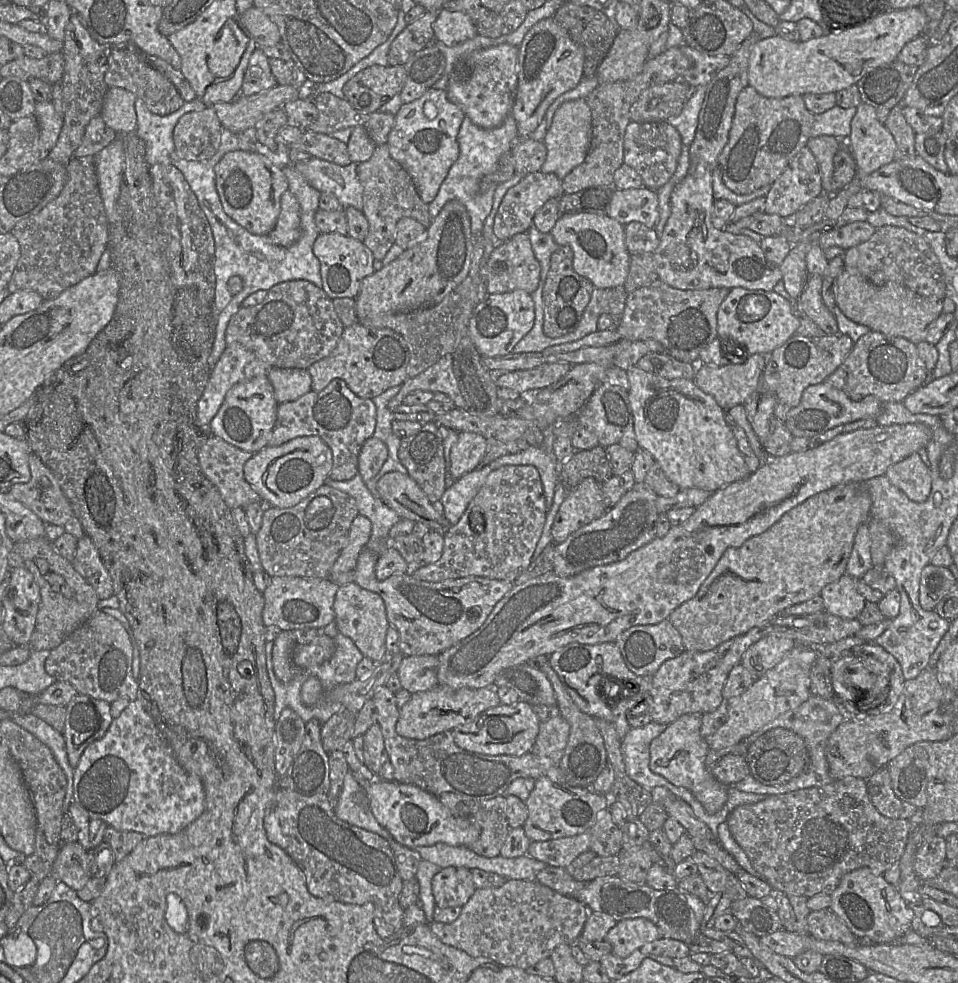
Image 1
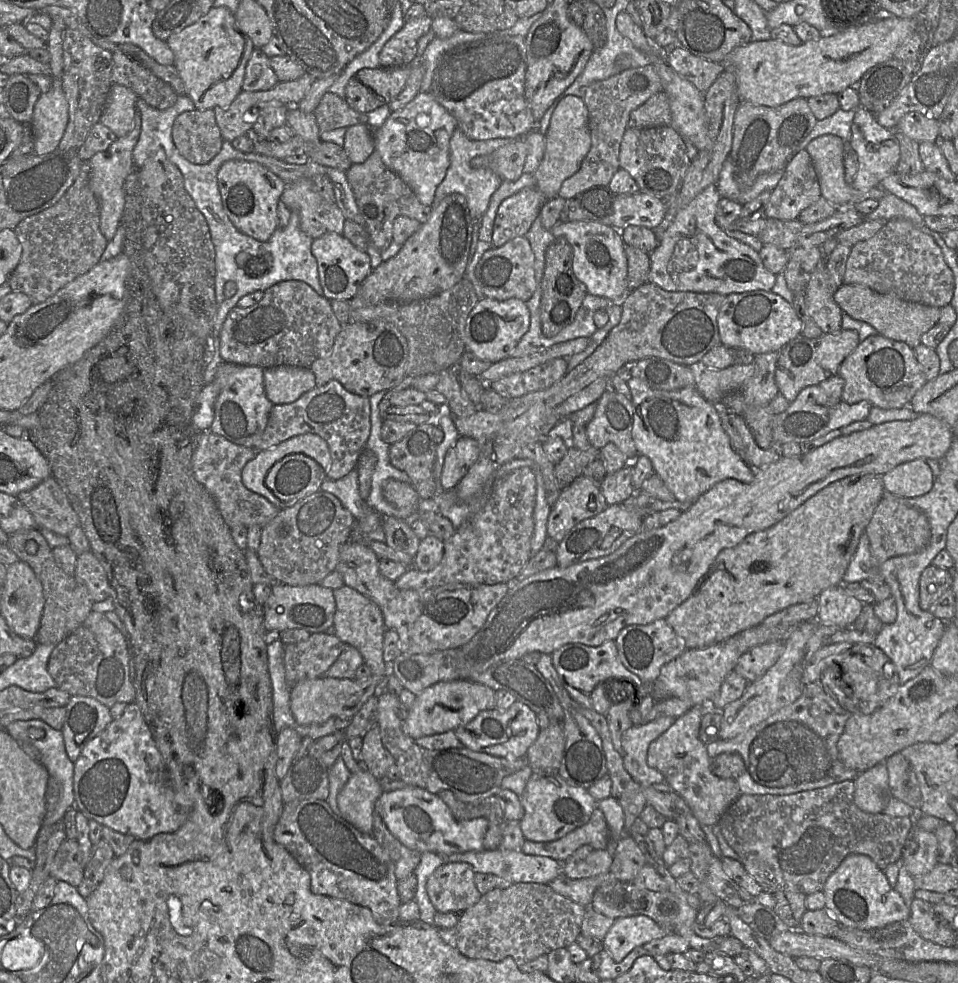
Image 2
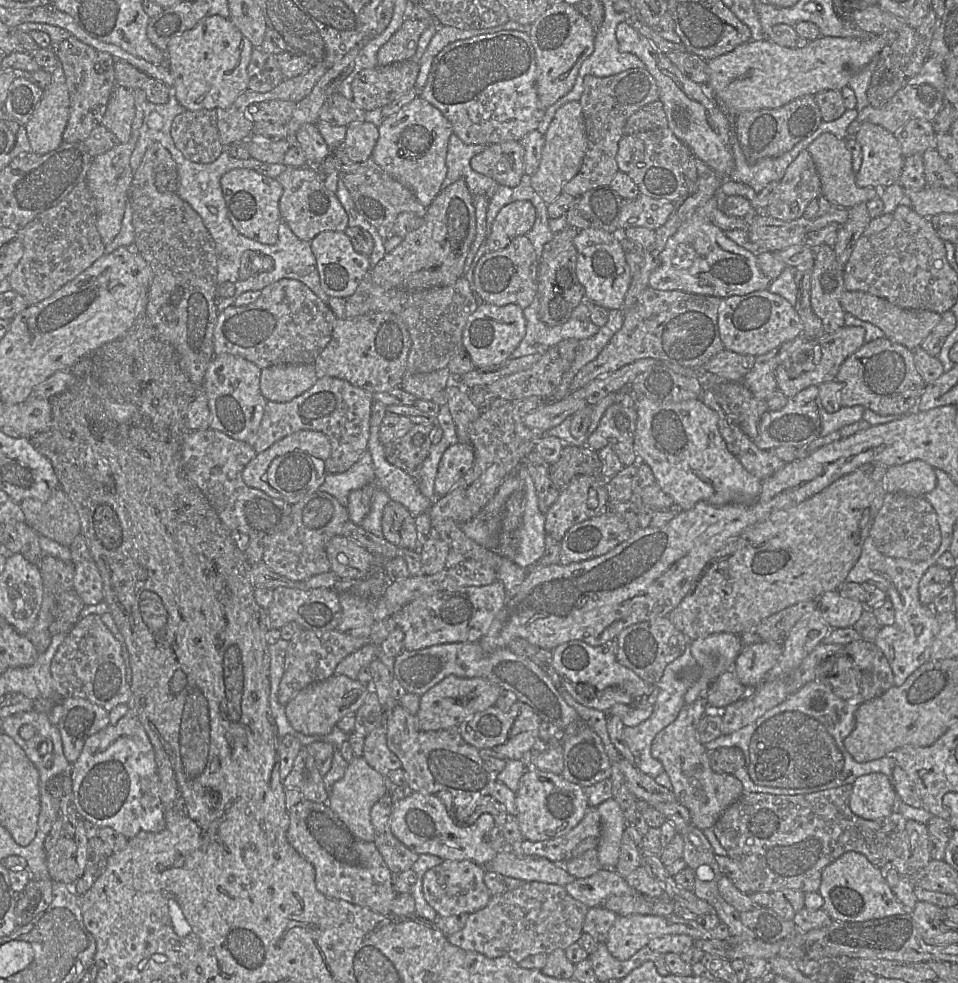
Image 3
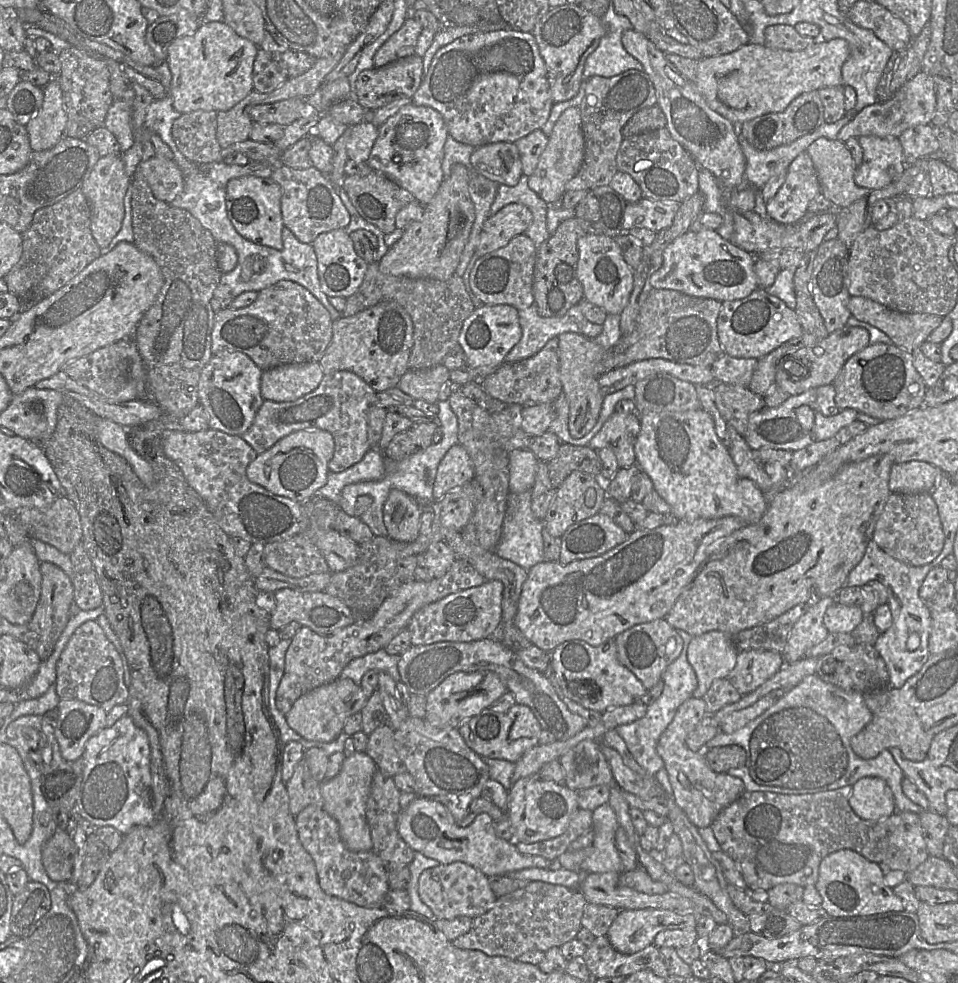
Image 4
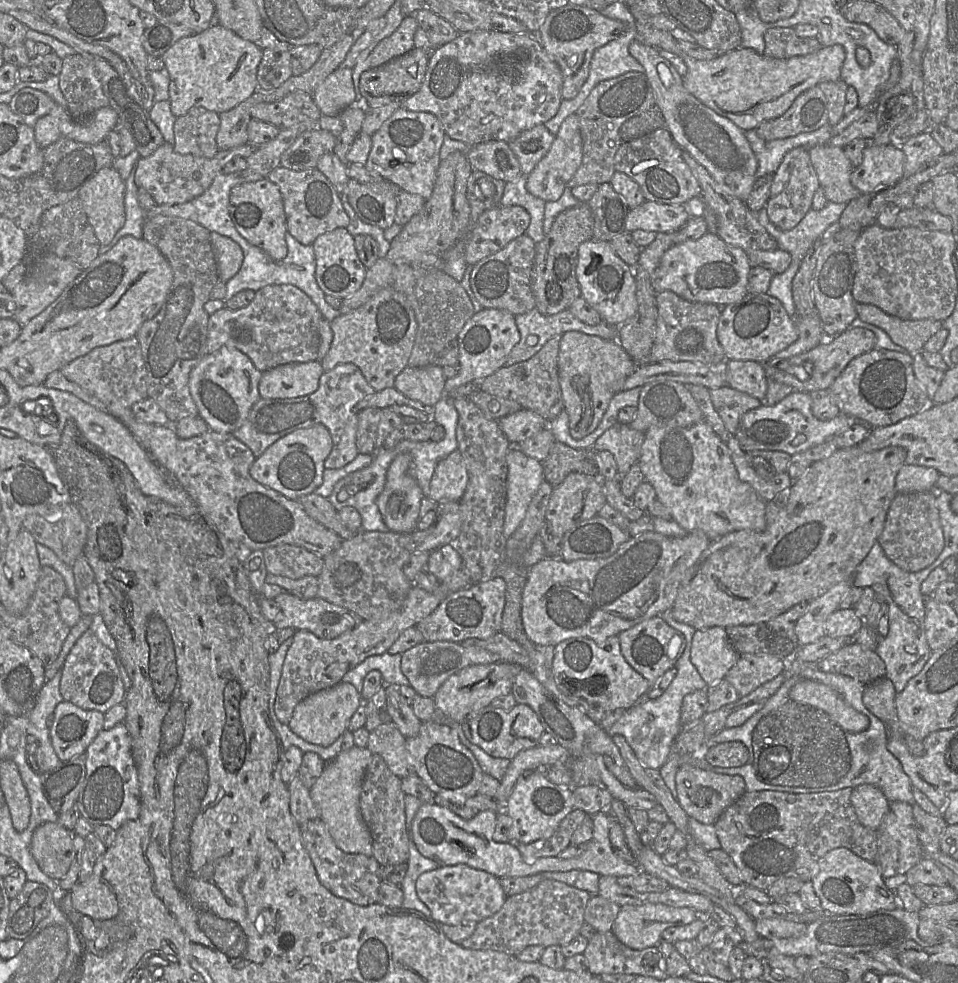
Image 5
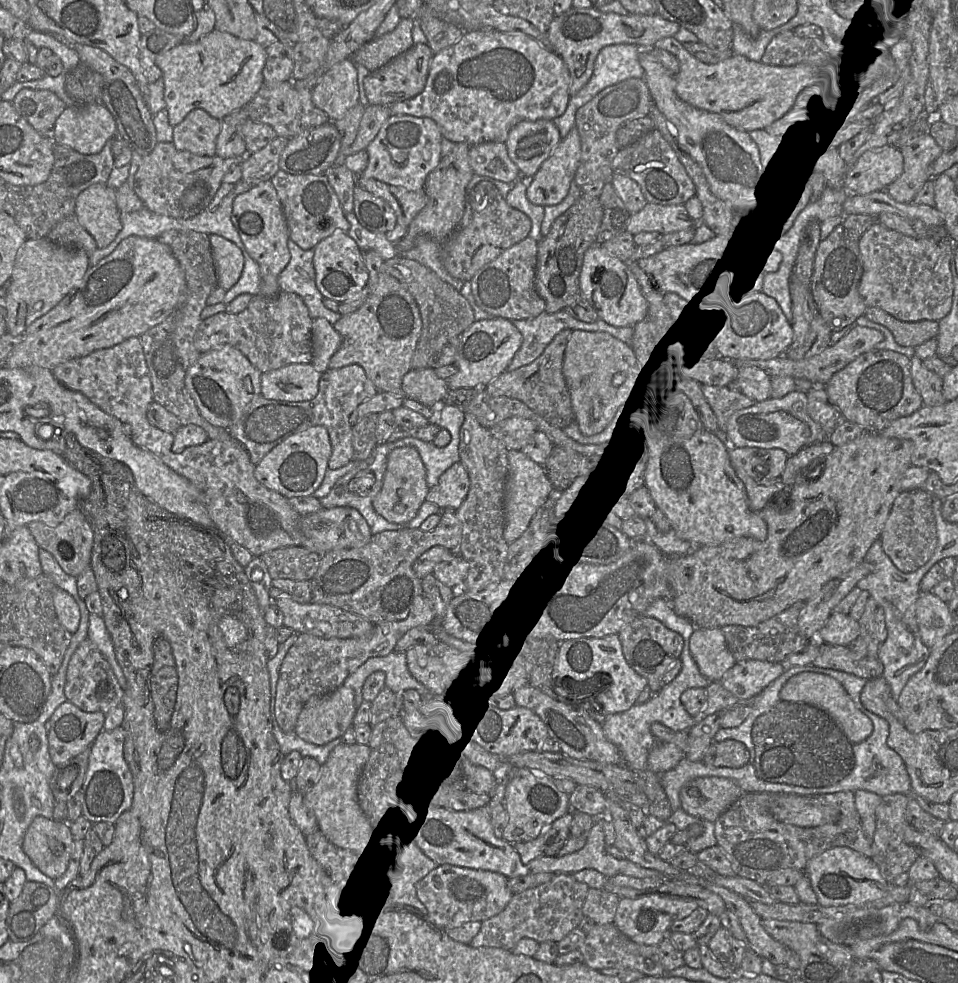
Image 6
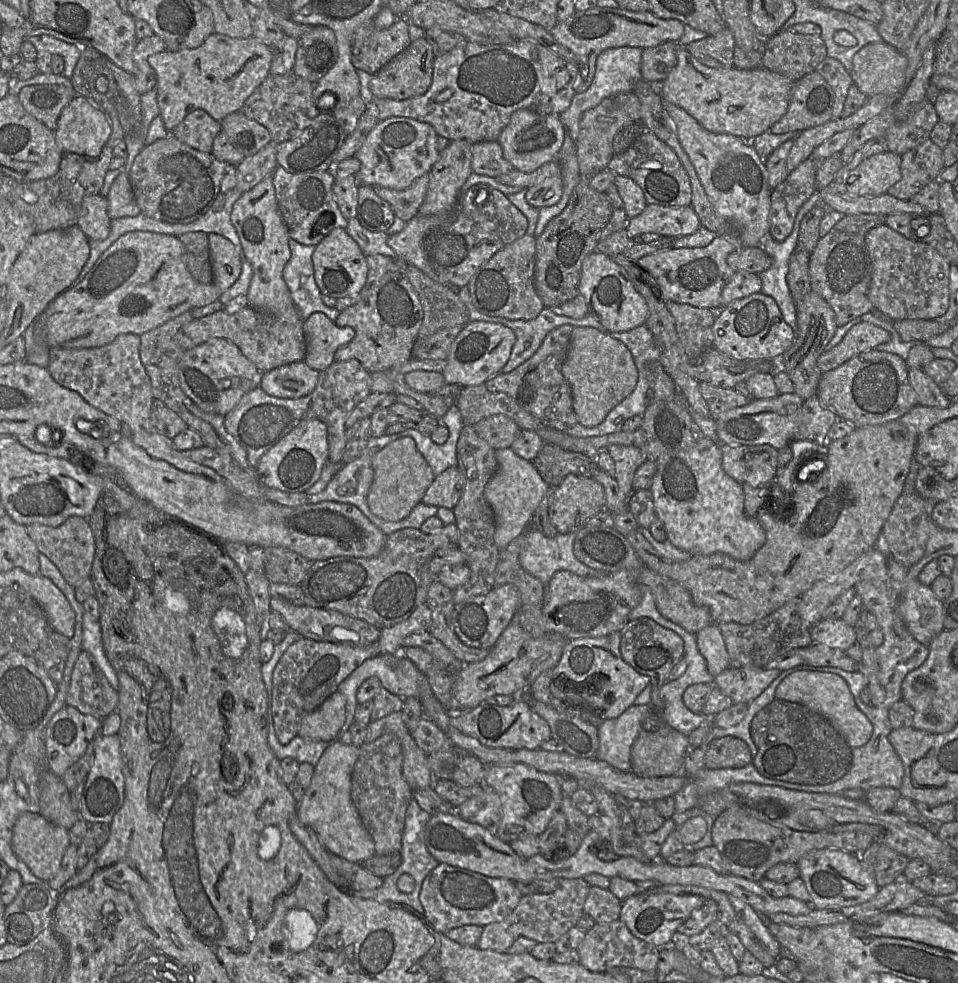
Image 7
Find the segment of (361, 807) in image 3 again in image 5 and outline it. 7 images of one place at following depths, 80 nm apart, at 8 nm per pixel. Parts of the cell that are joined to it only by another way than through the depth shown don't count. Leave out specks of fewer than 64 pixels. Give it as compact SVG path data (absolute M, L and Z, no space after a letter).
M356 745L342 750L335 759L326 763L321 776L310 789L311 798L320 810L320 819L327 826L338 848L346 853L373 856L372 836L360 811L364 774L372 755L367 747L360 748Z

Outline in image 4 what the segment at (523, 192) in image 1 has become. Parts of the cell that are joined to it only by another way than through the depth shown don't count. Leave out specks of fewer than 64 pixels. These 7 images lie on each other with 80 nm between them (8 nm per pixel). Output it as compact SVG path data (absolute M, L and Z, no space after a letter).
M510 203L485 220L476 248L479 257L506 246L514 237L524 234L533 219L523 204Z

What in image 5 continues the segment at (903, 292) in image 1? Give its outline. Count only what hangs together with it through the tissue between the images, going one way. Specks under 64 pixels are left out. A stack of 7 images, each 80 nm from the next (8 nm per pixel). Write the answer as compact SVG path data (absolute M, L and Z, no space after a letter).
M857 303L857 316L884 330L892 341L910 354L922 352L925 343L942 328L936 319L906 320L890 315L873 304Z

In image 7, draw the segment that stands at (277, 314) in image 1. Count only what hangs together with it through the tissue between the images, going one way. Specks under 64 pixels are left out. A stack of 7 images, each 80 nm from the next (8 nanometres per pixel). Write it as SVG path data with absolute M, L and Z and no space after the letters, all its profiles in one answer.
M249 305L234 314L228 314L223 309L208 316L193 319L178 331L176 340L183 350L189 350L210 339L226 339L238 346L243 355L261 372L266 372L305 359L304 322L296 306L290 307L281 315L271 316Z

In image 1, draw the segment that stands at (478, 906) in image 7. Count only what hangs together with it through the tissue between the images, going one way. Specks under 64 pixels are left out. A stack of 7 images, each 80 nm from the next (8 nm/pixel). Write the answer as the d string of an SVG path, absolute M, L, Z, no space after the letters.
M464 867L442 868L432 879L432 893L440 908L462 907L475 890L471 870Z

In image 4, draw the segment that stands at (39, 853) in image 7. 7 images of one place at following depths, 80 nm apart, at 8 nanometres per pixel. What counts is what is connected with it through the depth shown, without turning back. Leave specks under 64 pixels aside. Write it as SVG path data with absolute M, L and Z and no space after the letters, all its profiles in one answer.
M57 828L42 847L42 864L48 877L57 883L68 883L73 872L76 846L72 837Z

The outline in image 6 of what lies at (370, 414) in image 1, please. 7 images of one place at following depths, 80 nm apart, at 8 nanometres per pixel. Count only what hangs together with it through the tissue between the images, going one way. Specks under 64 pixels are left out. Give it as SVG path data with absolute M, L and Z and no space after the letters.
M358 364L336 369L328 368L320 377L317 395L311 400L280 401L266 399L259 394L248 404L240 419L227 430L233 439L245 447L251 462L256 466L271 449L289 436L311 426L325 426L332 446L328 468L338 469L353 459L353 426L349 421L351 413L377 392L374 383Z

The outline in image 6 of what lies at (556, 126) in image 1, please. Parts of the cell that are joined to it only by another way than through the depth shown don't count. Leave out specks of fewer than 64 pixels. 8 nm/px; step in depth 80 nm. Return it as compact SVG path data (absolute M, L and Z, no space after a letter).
M574 126L535 175L528 179L528 200L543 207L562 202L569 192L580 158L580 136L577 127Z

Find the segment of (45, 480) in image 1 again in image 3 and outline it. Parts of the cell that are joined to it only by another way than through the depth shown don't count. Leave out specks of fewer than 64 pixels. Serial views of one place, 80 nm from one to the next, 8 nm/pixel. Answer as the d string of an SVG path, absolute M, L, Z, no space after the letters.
M61 488L54 490L45 502L27 498L20 506L25 523L41 536L70 547L73 540L81 534L78 512L67 493Z

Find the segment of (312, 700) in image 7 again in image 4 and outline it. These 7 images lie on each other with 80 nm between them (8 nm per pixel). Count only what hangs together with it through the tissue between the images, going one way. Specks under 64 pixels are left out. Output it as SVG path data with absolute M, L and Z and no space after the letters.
M457 557L446 574L440 578L426 582L413 579L401 583L365 621L356 621L328 635L317 634L302 626L291 639L286 652L284 674L276 692L276 707L286 715L303 694L338 679L342 670L353 659L385 648L401 630L407 628L418 610L452 593L480 586L486 581L469 562Z

